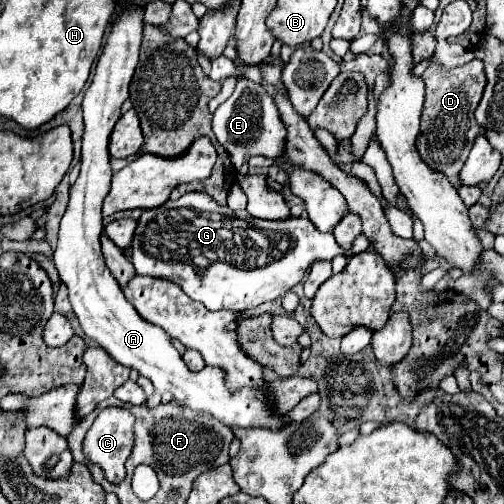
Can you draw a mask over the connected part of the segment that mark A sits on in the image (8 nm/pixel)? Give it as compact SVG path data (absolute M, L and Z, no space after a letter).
M127 9L121 13L107 37L107 45L99 57L95 77L91 87L85 91L83 99L83 151L81 151L81 173L75 185L71 187L71 197L67 211L59 227L59 243L53 253L53 263L59 271L61 281L69 289L69 301L73 313L77 315L85 335L99 343L117 363L127 365L139 371L143 377L151 379L159 395L171 393L173 399L191 411L205 411L229 429L241 427L265 427L279 431L287 427L285 415L275 409L275 403L269 399L267 381L261 387L241 387L235 393L227 389L225 371L221 367L203 367L201 371L191 371L177 349L171 345L171 337L157 325L147 323L135 307L125 299L117 279L107 271L103 263L99 235L103 229L101 223L101 205L111 187L111 155L109 155L109 137L115 123L121 117L121 105L129 97L129 83L139 61L139 45L143 33L143 13L139 9Z

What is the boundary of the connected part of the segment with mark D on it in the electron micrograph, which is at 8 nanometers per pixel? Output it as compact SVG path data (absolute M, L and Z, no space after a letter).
M473 59L455 69L429 65L423 73L423 83L425 83L425 105L421 115L421 133L417 137L417 151L431 169L443 173L447 179L457 179L455 185L459 189L461 187L459 171L467 161L475 137L485 133L485 129L473 117L483 97L483 89L487 85L483 61Z

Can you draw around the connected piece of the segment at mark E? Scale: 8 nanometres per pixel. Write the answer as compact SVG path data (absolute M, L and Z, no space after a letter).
M247 77L239 79L233 95L213 113L213 133L217 141L225 147L225 151L231 155L231 163L237 169L243 165L245 159L253 155L279 157L283 151L285 127L279 119L275 101L263 91L259 83L253 83Z

